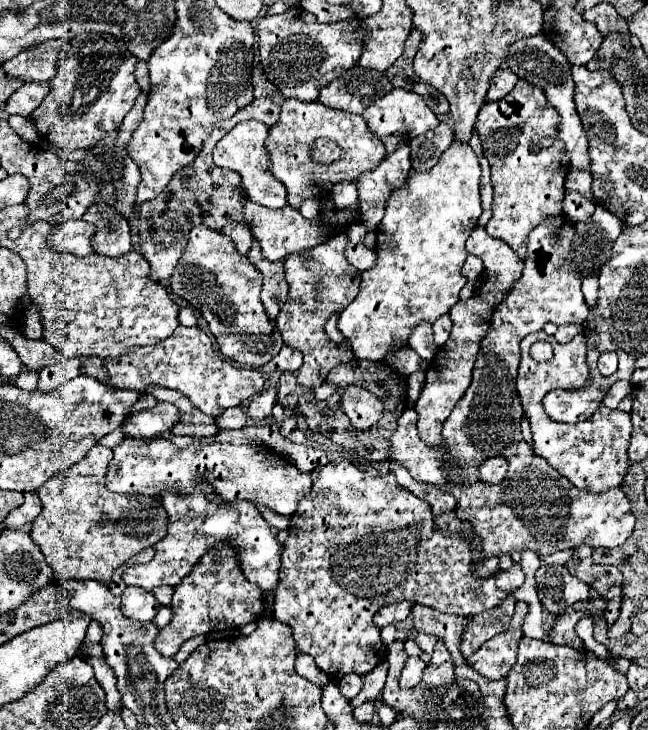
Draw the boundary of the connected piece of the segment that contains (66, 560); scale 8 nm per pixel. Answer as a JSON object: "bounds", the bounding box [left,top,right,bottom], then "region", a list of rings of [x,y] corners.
{"bounds":[30,446,166,584],"region":[[[94,446],[82,462],[72,466],[70,470],[60,472],[44,486],[40,486],[38,496],[42,500],[42,512],[32,522],[30,536],[40,546],[44,558],[54,570],[54,576],[60,580],[98,580],[106,584],[112,572],[122,566],[130,556],[138,554],[140,550],[154,546],[166,534],[166,510],[160,504],[160,498],[148,498],[140,494],[114,494],[106,488],[104,478],[106,470],[112,460],[112,450],[104,446]]]}

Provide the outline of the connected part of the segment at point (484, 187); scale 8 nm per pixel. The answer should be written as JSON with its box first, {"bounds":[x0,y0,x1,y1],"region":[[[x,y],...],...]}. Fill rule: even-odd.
{"bounds":[480,156,492,210],"region":[[[480,156],[482,166],[482,184],[480,184],[480,196],[482,196],[482,208],[488,210],[492,204],[492,184],[490,184],[490,164],[484,156]]]}

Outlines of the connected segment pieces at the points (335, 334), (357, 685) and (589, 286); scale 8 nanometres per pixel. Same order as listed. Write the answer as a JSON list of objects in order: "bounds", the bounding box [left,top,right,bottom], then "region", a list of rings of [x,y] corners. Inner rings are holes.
[{"bounds":[324,314,346,344],"region":[[[332,314],[332,316],[326,320],[324,330],[326,330],[326,336],[328,336],[330,342],[334,342],[334,344],[346,342],[346,338],[344,338],[344,336],[340,334],[340,330],[338,330],[338,314]]]},{"bounds":[340,674,362,700],"region":[[[348,674],[348,676],[340,678],[340,692],[342,692],[348,700],[352,700],[360,690],[362,690],[362,676]]]},{"bounds":[582,274,598,308],"region":[[[590,274],[584,278],[582,292],[584,292],[586,304],[592,308],[596,304],[596,298],[598,298],[598,274]]]}]

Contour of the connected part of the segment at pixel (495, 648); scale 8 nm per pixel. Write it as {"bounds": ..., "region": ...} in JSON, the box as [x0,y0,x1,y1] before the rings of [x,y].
{"bounds":[466,602,528,680],"region":[[[516,602],[514,608],[514,616],[510,622],[510,628],[502,634],[498,634],[496,638],[490,638],[488,642],[484,642],[474,656],[468,656],[466,662],[486,680],[500,680],[504,678],[510,668],[516,662],[516,648],[522,634],[522,622],[528,614],[528,604],[526,602]]]}

